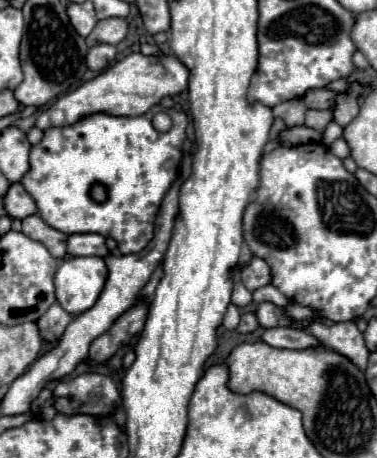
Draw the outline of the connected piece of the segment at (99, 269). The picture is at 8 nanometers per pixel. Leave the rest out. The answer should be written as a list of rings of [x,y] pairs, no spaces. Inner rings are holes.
[[[99,256],[67,258],[55,272],[57,302],[77,316],[89,310],[99,298],[107,280],[107,266]]]

